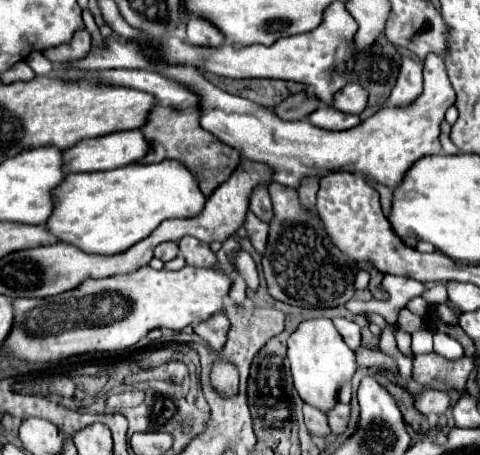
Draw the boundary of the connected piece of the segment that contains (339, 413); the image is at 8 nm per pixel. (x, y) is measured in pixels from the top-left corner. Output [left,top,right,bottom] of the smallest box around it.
[327,403,349,433]

